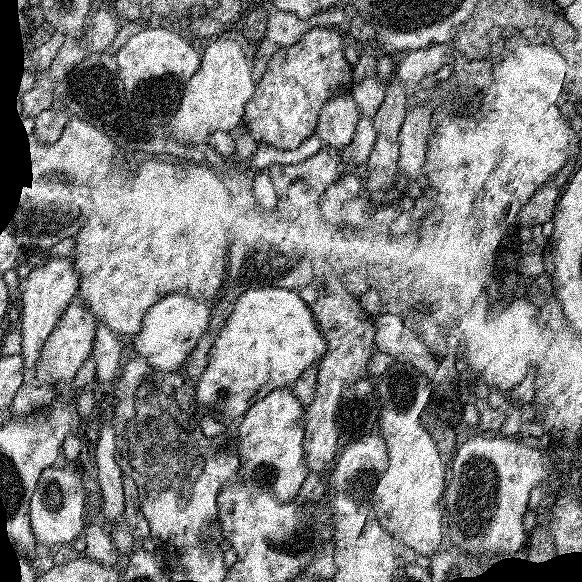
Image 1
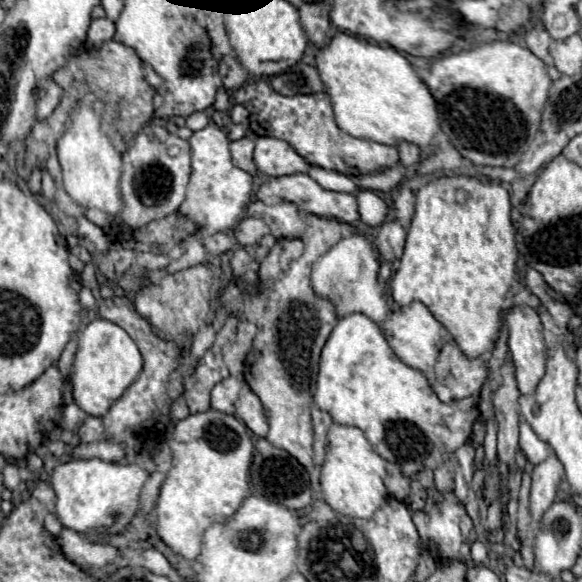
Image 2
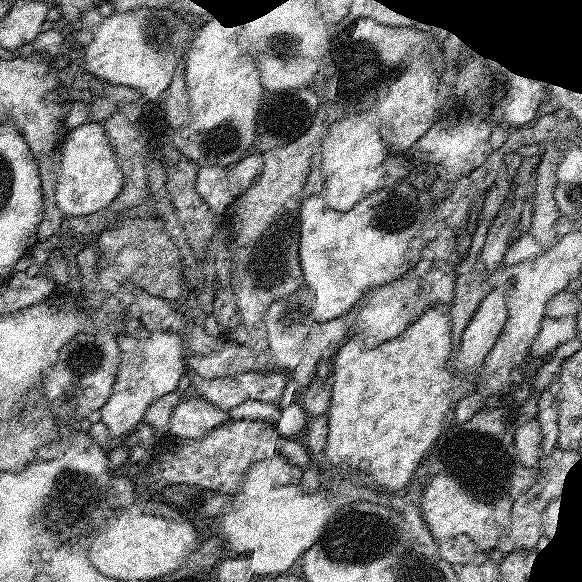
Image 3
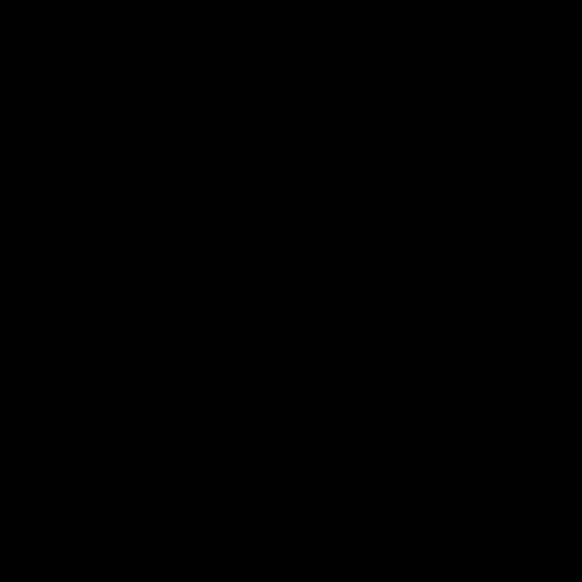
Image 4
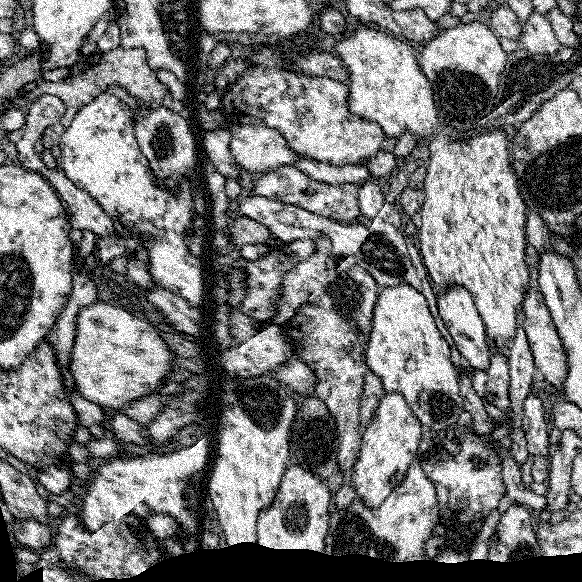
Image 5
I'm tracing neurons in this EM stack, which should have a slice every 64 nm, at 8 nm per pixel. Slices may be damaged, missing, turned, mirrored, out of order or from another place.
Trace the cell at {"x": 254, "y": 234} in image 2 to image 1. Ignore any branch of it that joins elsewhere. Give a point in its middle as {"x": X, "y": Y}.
{"x": 356, "y": 213}

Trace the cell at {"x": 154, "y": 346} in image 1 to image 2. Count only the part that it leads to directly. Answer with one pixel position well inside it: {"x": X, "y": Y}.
{"x": 413, "y": 333}

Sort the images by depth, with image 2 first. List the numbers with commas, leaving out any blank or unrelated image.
2, 3, 5, 1

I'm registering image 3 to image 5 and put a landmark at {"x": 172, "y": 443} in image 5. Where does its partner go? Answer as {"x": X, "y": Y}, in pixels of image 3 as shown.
{"x": 139, "y": 101}

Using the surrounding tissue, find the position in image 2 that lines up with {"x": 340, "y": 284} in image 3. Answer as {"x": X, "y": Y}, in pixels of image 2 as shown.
{"x": 366, "y": 356}

